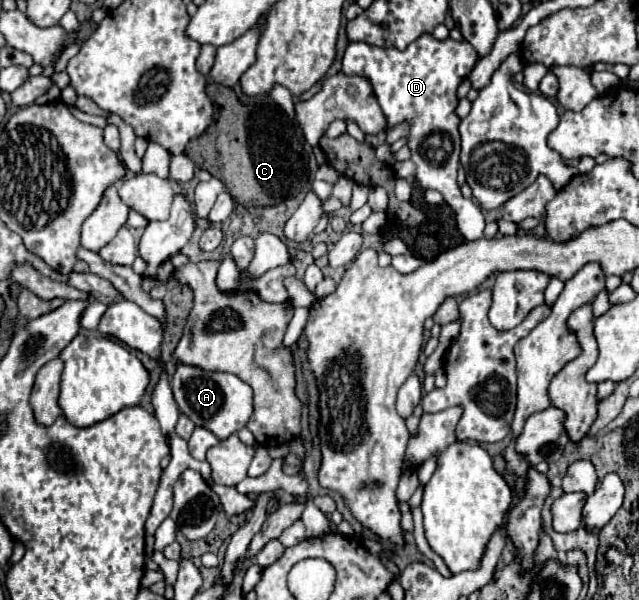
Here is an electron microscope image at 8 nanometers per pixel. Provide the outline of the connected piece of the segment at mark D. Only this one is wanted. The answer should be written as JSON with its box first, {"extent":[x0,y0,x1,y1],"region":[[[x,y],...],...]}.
{"extent":[343,34,485,240],"region":[[[431,34],[419,36],[405,50],[397,48],[379,48],[367,42],[351,42],[343,56],[343,72],[367,76],[373,84],[375,96],[381,110],[387,116],[389,128],[399,122],[411,124],[409,148],[411,160],[417,166],[417,182],[423,188],[433,188],[443,194],[449,208],[455,212],[457,230],[465,240],[479,240],[483,236],[485,218],[479,206],[473,200],[465,198],[457,184],[457,166],[459,166],[459,118],[455,114],[457,106],[457,86],[469,76],[477,62],[477,52],[469,42],[435,40]]]}

